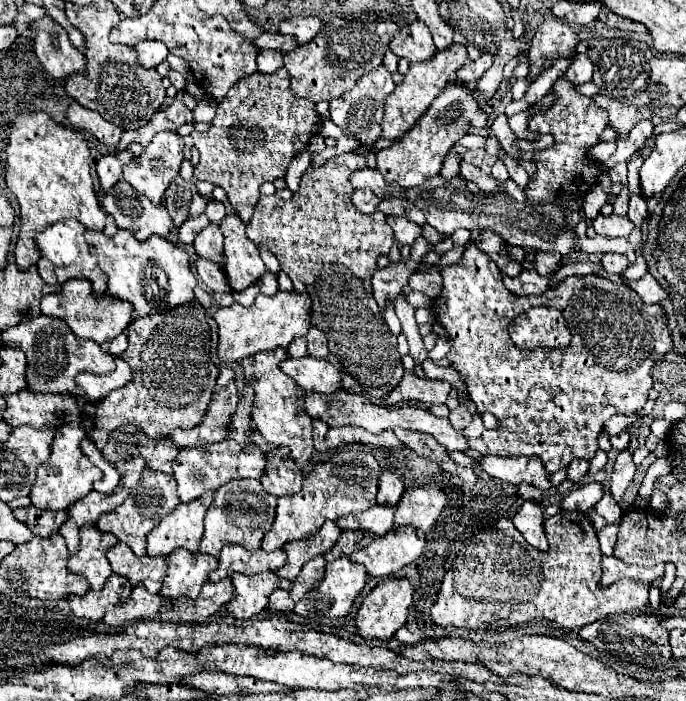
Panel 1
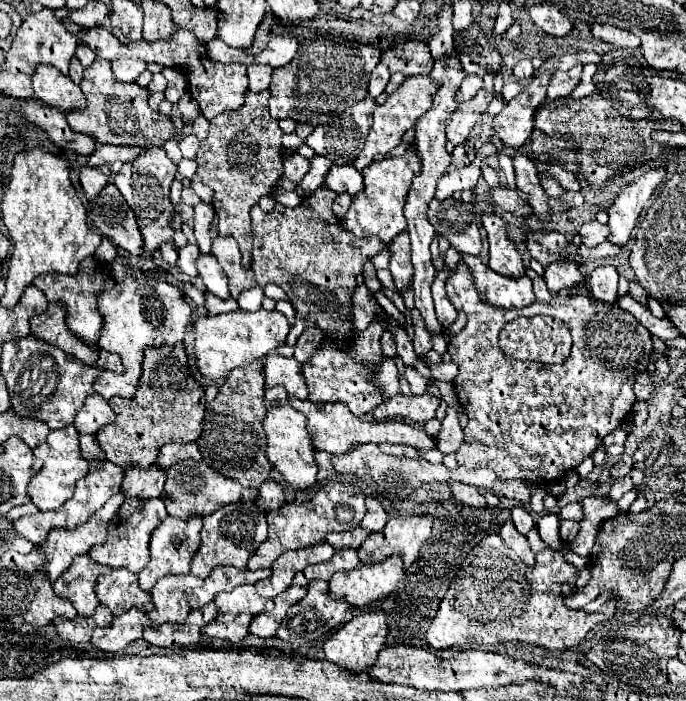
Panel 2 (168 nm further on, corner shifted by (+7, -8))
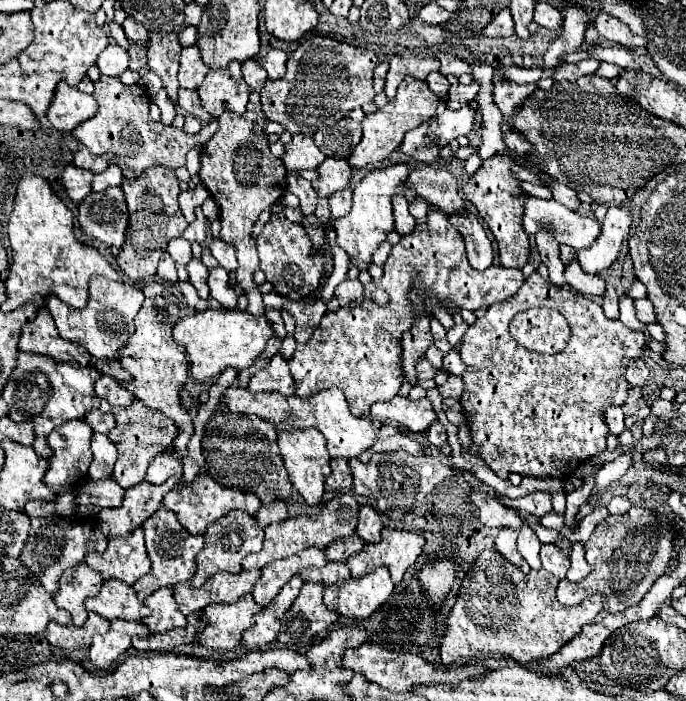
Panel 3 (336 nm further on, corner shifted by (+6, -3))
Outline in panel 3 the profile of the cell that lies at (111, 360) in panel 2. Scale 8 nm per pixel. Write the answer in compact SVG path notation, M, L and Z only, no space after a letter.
M100 360L100 362L96 362L96 368L102 370L104 374L112 376L114 380L124 380L124 382L132 380L132 376L130 376L122 366L120 366L118 360Z

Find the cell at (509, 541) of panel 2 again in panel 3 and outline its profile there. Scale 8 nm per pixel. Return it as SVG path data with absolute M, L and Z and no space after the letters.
M502 528L496 536L496 552L502 554L510 564L518 566L526 574L526 572L530 572L530 566L528 566L528 562L524 562L524 558L516 550L516 536L518 536L516 530Z

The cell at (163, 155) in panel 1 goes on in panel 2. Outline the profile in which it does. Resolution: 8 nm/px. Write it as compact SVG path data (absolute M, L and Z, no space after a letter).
M153 147L153 151L145 151L137 159L125 163L121 171L113 177L115 187L121 191L129 207L135 211L135 217L137 217L137 223L141 227L141 235L145 241L143 257L153 255L153 251L159 249L161 243L173 237L173 229L169 223L171 213L173 213L173 205L169 201L169 187L171 187L171 181L175 179L175 173L177 173L177 165L167 157L165 149Z

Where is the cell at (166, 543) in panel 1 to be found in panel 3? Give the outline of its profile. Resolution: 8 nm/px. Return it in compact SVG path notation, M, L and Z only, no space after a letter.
M160 508L154 516L150 516L144 522L144 542L146 542L148 558L152 562L152 570L150 570L150 574L142 576L134 584L134 590L136 590L140 602L144 602L146 596L150 596L154 590L158 590L162 586L174 586L178 582L192 580L194 570L196 570L196 554L204 548L204 538L188 534L188 530L182 528L182 524L178 522L174 512Z

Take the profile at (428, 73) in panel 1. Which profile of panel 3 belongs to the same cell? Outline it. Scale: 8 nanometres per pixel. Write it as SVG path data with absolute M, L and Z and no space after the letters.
M416 78L402 80L402 84L398 86L396 98L362 120L362 140L354 148L354 152L348 156L350 168L366 170L378 162L388 160L390 154L402 144L406 130L420 126L422 122L426 122L426 118L432 118L436 114L436 108L438 108L438 96L428 88L424 80L416 80Z

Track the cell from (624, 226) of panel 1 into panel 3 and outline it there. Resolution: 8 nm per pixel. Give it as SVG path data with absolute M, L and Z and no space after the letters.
M528 196L524 210L524 230L536 234L544 226L550 228L556 242L574 250L588 248L600 234L600 222L592 216L580 216L554 200L542 200Z

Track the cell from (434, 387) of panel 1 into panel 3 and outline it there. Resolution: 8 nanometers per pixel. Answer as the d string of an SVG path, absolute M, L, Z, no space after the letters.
M394 396L388 402L374 404L372 416L382 424L394 422L398 428L404 428L416 434L426 432L430 424L436 420L436 412L432 410L432 404L426 398L412 402L410 398L404 398L404 396Z

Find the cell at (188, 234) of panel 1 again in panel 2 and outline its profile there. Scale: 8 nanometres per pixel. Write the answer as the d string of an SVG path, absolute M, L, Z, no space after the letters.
M187 243L185 247L177 249L177 253L179 253L177 265L181 267L181 271L195 279L195 277L197 277L197 265L195 265L195 261L197 261L197 257L199 257L199 247L197 247L197 243Z

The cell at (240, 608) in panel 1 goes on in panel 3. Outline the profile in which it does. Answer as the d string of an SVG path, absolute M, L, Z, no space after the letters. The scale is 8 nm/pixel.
M252 594L242 596L234 604L206 606L204 616L208 624L198 636L198 644L220 654L234 650L242 640L242 632L254 626L254 614L258 612L262 612L262 606L254 602Z

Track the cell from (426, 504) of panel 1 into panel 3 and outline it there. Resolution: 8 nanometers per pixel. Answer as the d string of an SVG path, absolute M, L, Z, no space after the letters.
M382 530L382 542L366 544L362 552L354 554L348 560L350 576L362 578L364 574L370 574L378 566L386 566L390 570L394 584L398 586L408 566L415 564L422 554L422 546L424 538L416 532Z

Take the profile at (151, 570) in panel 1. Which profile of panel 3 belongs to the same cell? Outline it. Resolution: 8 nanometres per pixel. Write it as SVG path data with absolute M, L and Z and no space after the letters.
M108 580L102 584L102 590L96 598L88 598L84 602L86 612L100 614L106 620L142 620L148 614L148 608L138 602L132 586L120 580Z

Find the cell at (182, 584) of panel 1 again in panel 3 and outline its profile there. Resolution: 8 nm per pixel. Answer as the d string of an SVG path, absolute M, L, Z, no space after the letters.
M172 588L156 590L150 598L146 598L144 604L150 608L150 616L146 616L142 624L146 624L150 634L162 634L186 626L186 618L178 610L178 604L174 602Z

